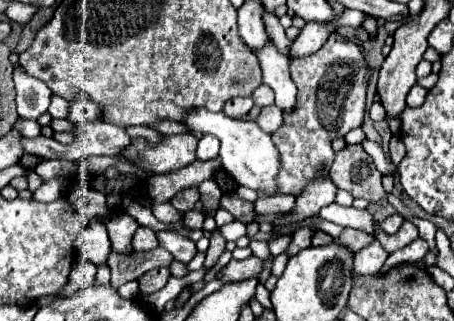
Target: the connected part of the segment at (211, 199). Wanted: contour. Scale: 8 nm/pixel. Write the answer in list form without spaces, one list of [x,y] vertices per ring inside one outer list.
[[[210,179],[204,182],[205,183],[199,185],[198,190],[200,193],[200,198],[206,198],[202,200],[202,210],[206,213],[219,208],[219,200],[222,196],[222,191],[220,191],[217,183],[214,183],[214,180]]]

